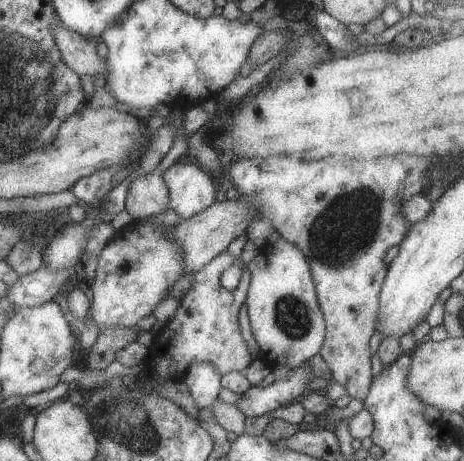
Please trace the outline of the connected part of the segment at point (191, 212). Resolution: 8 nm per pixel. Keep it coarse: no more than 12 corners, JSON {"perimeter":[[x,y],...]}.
{"perimeter":[[175,162],[161,174],[169,208],[189,219],[216,202],[212,176]]}

